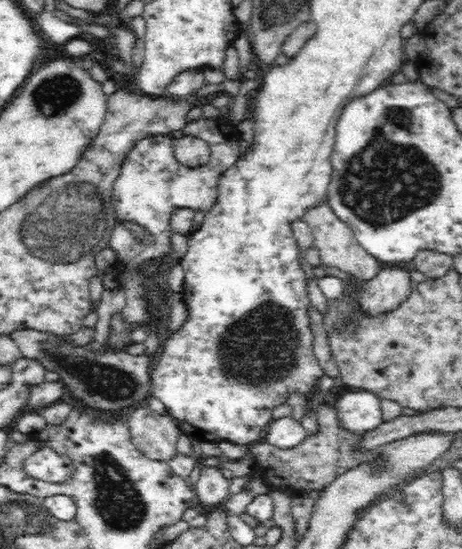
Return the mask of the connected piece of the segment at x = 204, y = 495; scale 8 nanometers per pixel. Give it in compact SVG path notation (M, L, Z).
M201 466L200 478L193 487L197 493L201 508L219 507L224 499L231 494L230 475L220 468Z

